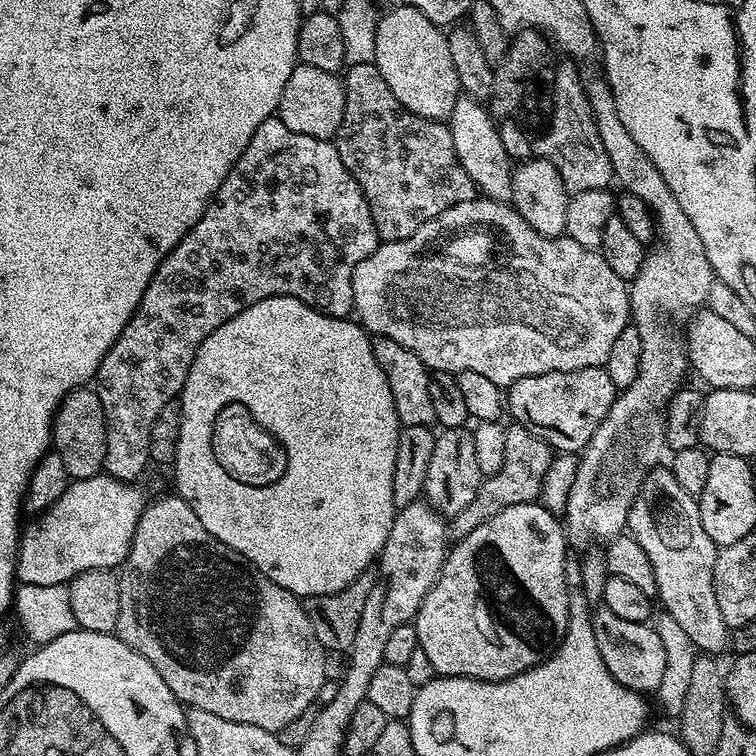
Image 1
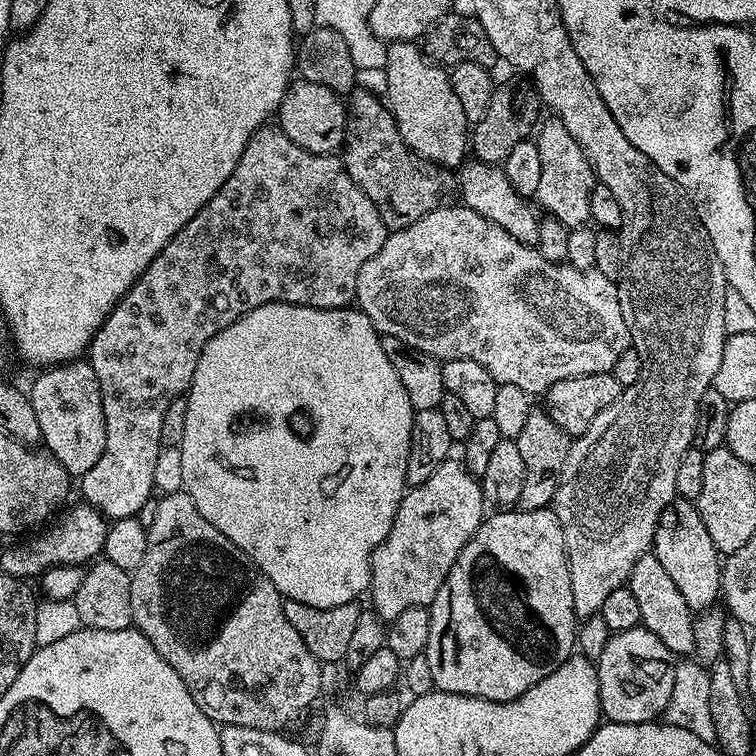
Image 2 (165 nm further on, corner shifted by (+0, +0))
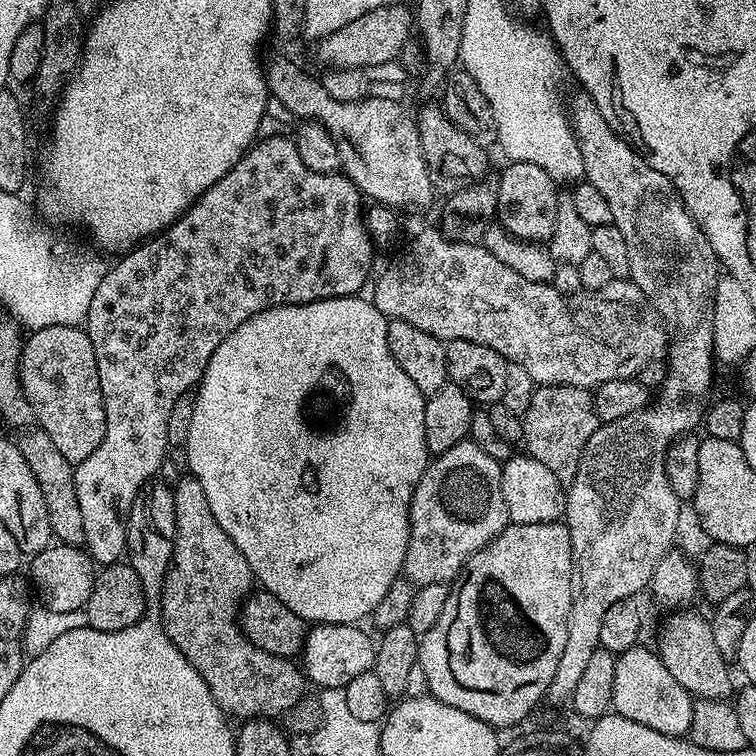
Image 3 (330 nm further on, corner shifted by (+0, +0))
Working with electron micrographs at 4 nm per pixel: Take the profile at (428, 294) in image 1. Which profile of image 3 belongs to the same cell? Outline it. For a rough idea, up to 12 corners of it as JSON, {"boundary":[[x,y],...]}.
{"boundary":[[420,232],[389,320],[498,350],[533,385],[631,380],[670,343],[628,278],[563,296]]}

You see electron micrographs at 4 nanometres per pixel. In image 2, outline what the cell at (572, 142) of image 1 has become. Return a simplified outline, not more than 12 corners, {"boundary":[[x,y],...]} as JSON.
{"boundary":[[558,119],[534,139],[542,162],[535,203],[569,230],[590,220],[598,182]]}

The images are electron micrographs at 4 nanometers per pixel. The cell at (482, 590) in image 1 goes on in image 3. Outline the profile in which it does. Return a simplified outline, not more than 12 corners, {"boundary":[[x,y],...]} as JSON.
{"boundary":[[509,523],[420,640],[436,699],[497,730],[548,695],[567,523]]}

